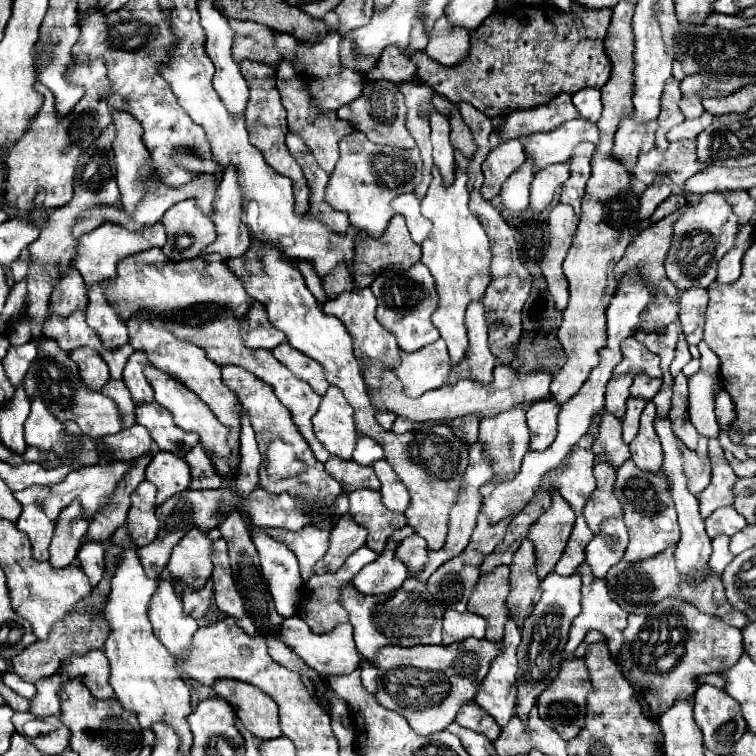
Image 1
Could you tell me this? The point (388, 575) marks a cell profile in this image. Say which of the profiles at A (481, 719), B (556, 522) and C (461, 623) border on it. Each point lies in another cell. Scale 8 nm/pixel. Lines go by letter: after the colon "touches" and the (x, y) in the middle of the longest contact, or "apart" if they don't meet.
A: apart
B: apart
C: apart

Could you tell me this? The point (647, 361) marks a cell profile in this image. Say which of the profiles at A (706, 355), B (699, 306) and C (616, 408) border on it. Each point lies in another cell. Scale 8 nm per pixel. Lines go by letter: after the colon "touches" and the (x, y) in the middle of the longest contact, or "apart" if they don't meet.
A: apart
B: apart
C: touches (623, 374)

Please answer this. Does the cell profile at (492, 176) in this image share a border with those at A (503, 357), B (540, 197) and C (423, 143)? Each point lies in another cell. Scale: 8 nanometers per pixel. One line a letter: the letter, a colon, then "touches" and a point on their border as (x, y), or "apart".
A: touches (482, 177)
B: apart
C: apart

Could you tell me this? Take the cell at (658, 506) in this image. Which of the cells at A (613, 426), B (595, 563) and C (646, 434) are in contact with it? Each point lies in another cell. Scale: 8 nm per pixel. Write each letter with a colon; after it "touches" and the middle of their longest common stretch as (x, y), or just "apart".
A: touches (622, 463)
B: touches (628, 536)
C: touches (643, 469)

